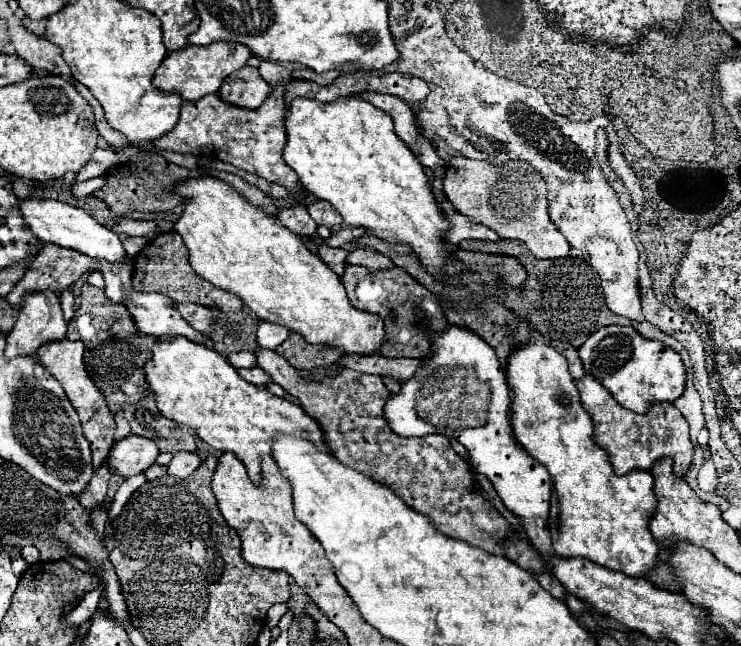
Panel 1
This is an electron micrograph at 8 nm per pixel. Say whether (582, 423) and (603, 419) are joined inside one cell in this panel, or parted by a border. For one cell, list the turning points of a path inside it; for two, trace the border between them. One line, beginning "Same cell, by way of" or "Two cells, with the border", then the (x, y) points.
Two cells, with the border (575, 379), (580, 402), (586, 409), (586, 412), (590, 413), (592, 422), (594, 422), (595, 441), (610, 455), (612, 468), (616, 473)

